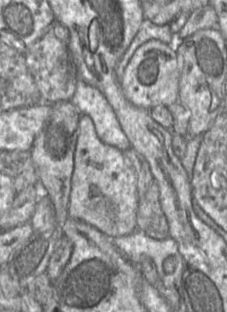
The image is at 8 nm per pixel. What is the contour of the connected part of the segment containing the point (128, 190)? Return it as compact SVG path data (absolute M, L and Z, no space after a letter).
M81 115L78 123L77 143L74 155L74 167L71 179L68 216L83 221L110 238L129 235L137 229L137 175L126 161L124 151L103 143L88 115Z

